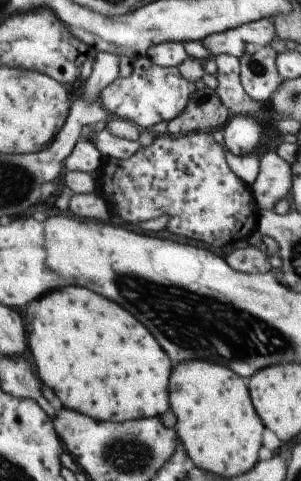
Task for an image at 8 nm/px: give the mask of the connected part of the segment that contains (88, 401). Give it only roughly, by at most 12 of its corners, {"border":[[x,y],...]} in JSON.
{"border":[[33,300],[28,358],[65,408],[167,410],[171,362],[115,302]]}

